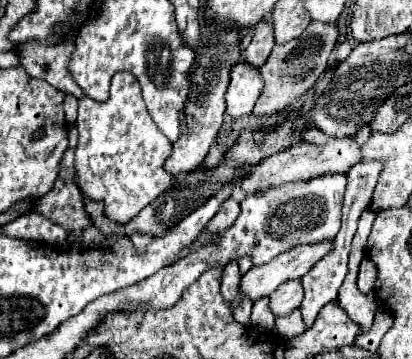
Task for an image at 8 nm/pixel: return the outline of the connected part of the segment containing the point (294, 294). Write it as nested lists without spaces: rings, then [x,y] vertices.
[[[294,279],[288,283],[282,283],[272,295],[270,295],[270,311],[274,315],[288,315],[294,309],[300,307],[304,299],[304,289],[302,289],[302,281]]]

